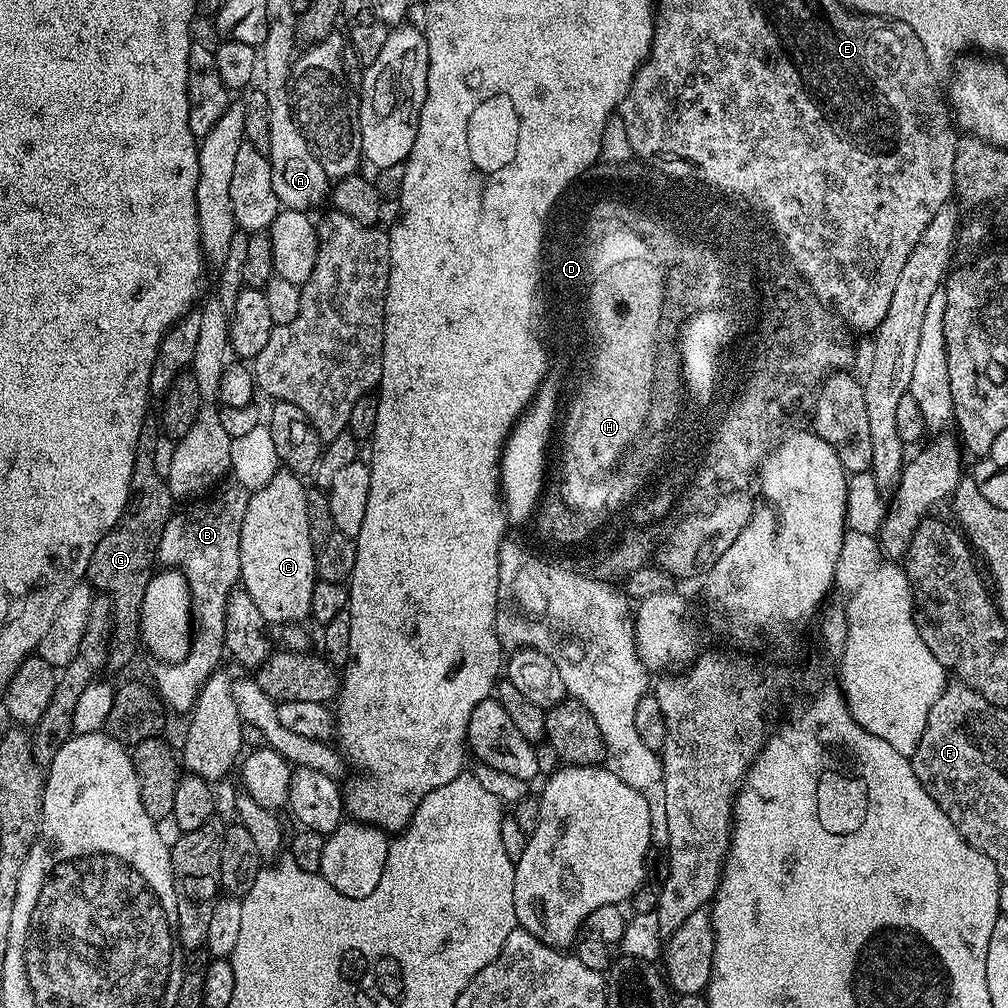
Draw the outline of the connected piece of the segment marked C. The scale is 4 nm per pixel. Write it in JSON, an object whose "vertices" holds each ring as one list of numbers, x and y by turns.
{"vertices":[[279,470,266,482,266,486,255,489,249,495,246,514,242,518,240,535,240,578,243,591,250,594,254,606,262,610,262,618,269,625,285,626,307,621,312,615,310,597,318,579,316,574,317,548,310,538,310,518,308,517,309,489,299,475,289,470]]}

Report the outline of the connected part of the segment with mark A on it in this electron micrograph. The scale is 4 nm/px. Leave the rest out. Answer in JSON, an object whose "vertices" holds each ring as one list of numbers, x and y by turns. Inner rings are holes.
{"vertices":[[273,21,268,28,267,36,260,46,260,60,262,63,262,87,270,107,270,146,268,157,271,162,271,177,274,181,274,190,278,194,284,208,309,211,323,197,327,197,330,181,318,162,304,132,296,124,291,106,291,66,294,62,295,31,284,22]]}

